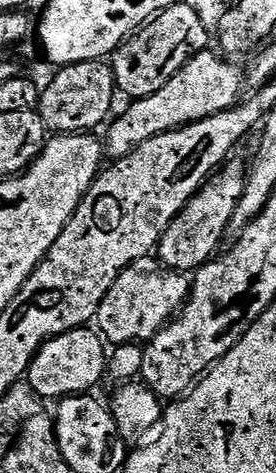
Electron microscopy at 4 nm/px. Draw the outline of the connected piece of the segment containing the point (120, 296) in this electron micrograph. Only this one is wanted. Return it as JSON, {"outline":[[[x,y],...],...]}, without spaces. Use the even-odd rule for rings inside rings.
{"outline":[[[157,257],[137,258],[126,269],[118,272],[118,279],[104,296],[97,312],[96,330],[114,348],[130,343],[149,343],[150,339],[155,338],[162,331],[163,326],[181,311],[190,293],[191,285],[191,279],[185,273],[165,269]]]}

